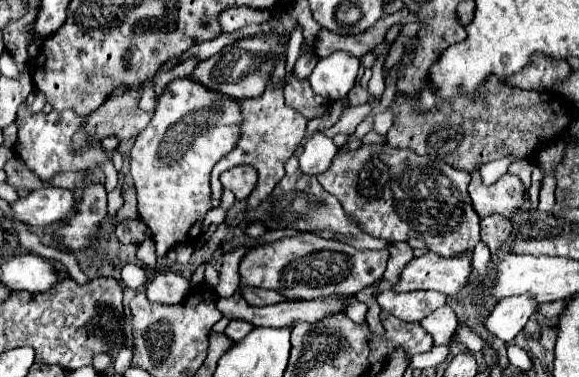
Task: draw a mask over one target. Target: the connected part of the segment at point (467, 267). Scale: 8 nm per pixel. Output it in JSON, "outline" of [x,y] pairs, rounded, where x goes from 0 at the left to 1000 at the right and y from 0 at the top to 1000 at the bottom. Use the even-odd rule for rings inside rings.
{"outline":[[[736,666],[725,682],[715,682],[691,740],[677,767],[684,777],[701,772],[760,772],[767,782],[784,782],[798,761],[808,756],[808,735],[815,724],[815,671],[788,687],[767,687],[746,666]]]}

